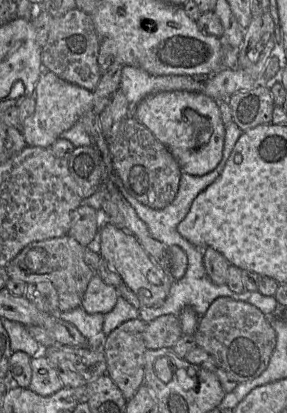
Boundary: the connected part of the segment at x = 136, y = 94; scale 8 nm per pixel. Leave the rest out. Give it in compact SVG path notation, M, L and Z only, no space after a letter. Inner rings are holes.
M125 65L121 73L120 88L129 102L133 114L137 104L145 97L165 91L202 92L204 80L187 75L152 75L145 70Z

